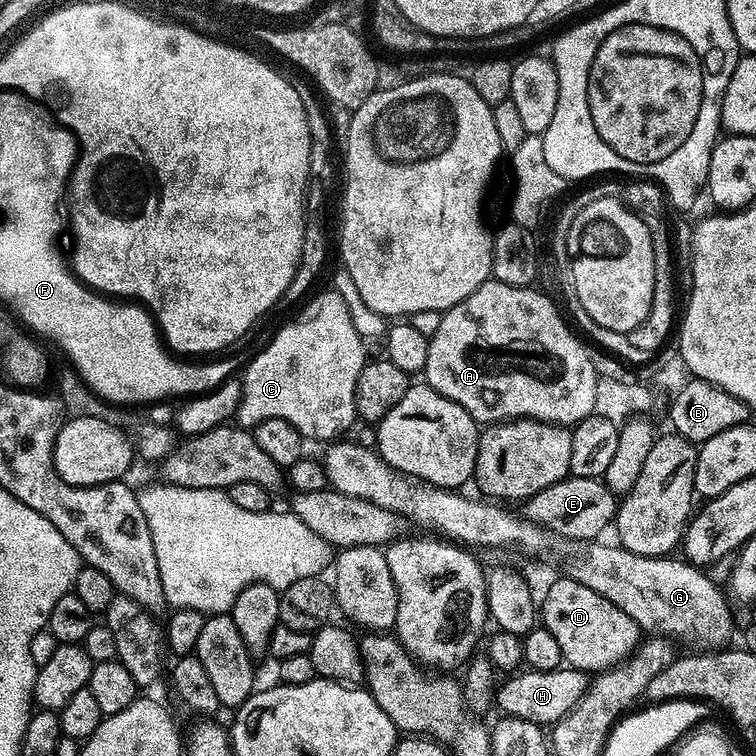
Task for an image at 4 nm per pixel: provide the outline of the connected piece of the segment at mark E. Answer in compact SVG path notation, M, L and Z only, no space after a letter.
M573 476L554 482L554 486L546 486L546 490L538 490L530 499L523 501L522 515L525 520L538 526L548 528L556 536L564 536L568 540L595 541L604 527L613 523L618 507L617 493L605 486L603 479L594 476Z

